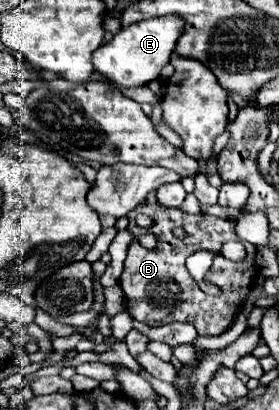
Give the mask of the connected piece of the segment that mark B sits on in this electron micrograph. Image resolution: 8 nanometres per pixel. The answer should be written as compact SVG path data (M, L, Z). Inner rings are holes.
M137 205L131 211L131 215L137 215L137 213L151 215L157 221L157 225L153 225L153 229L143 229L131 217L129 229L135 233L135 237L139 237L143 233L153 233L157 237L157 247L145 249L139 243L131 243L131 247L129 247L123 275L119 281L119 285L125 293L125 299L127 299L125 307L127 307L129 315L151 327L163 327L173 321L183 321L183 323L191 323L199 335L225 333L231 327L233 317L239 311L239 305L249 295L253 279L257 277L257 265L255 265L257 247L247 243L247 257L239 263L233 263L233 261L225 259L219 251L225 241L237 239L235 221L219 219L219 217L211 217L211 215L203 215L203 213L189 215L179 209L165 209L161 205ZM173 227L183 227L187 231L187 237L177 239L173 235ZM201 249L215 253L213 267L205 275L205 281L219 285L223 289L221 297L209 297L207 293L203 293L199 289L197 281L189 275L189 271L185 267L185 259Z

